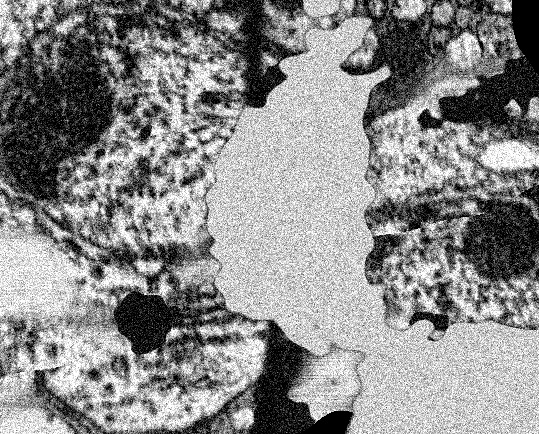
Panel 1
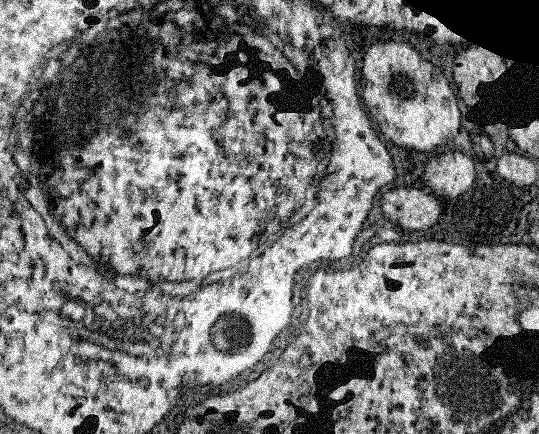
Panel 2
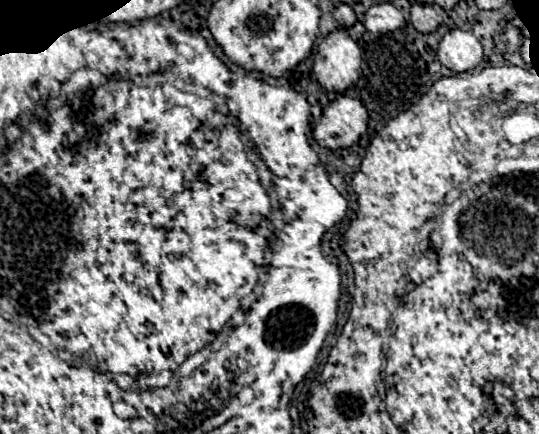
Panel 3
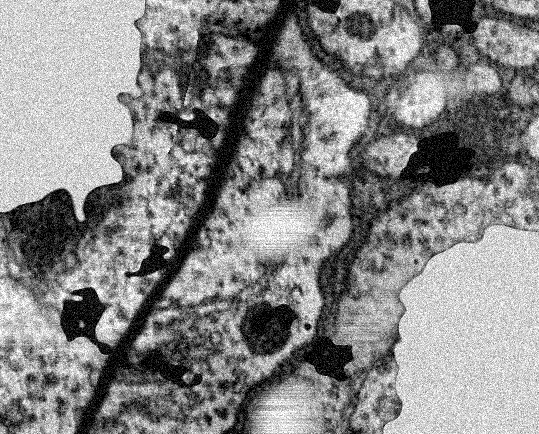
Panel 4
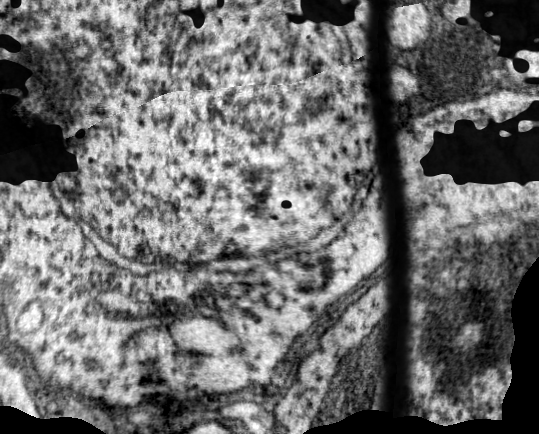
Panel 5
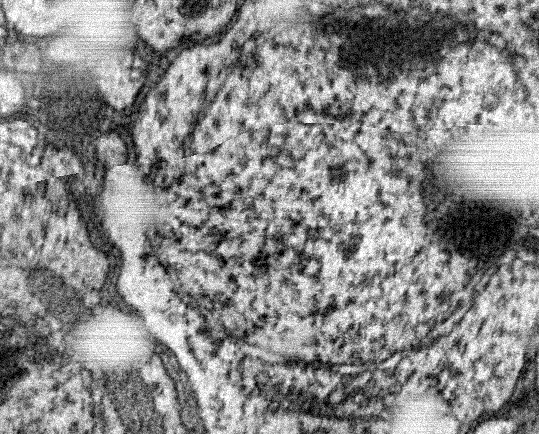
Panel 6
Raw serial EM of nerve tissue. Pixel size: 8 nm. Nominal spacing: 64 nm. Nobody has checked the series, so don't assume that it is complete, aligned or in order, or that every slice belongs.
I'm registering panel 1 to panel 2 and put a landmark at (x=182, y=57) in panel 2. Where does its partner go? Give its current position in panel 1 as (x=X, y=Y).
(x=116, y=52)

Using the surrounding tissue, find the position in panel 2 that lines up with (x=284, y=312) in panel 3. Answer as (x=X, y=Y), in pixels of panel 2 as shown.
(x=236, y=316)

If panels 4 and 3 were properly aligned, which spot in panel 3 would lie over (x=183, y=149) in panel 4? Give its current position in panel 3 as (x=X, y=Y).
(x=106, y=199)

